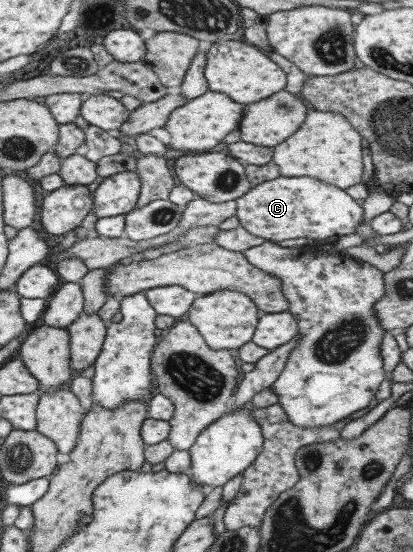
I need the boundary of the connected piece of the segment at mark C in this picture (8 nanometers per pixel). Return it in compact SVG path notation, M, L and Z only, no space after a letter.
M282 177L263 181L251 186L236 201L236 219L238 225L243 227L250 235L262 237L268 241L284 241L284 239L296 239L304 237L308 240L316 240L321 243L334 243L342 235L354 235L354 229L362 223L362 206L357 200L348 196L342 189L334 185L326 185L314 177Z

